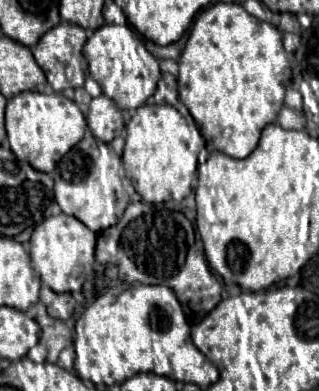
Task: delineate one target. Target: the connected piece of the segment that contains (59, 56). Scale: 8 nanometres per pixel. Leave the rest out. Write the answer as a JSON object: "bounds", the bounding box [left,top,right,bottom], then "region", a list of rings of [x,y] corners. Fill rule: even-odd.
{"bounds":[31,22,89,92],"region":[[[61,22],[55,28],[51,28],[49,32],[45,32],[41,36],[41,40],[31,48],[37,64],[45,72],[45,76],[55,92],[61,92],[65,88],[79,88],[79,86],[83,86],[85,76],[89,76],[87,60],[81,52],[85,40],[87,40],[87,32],[81,26],[71,24],[71,22]]]}

